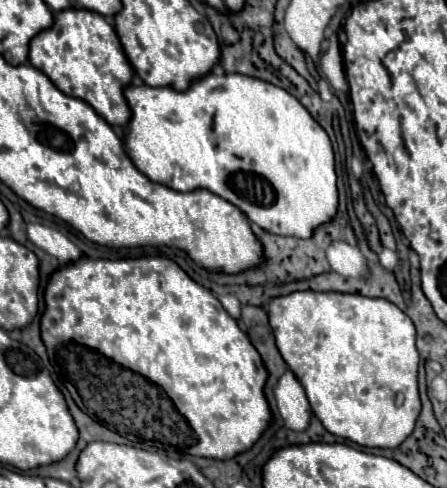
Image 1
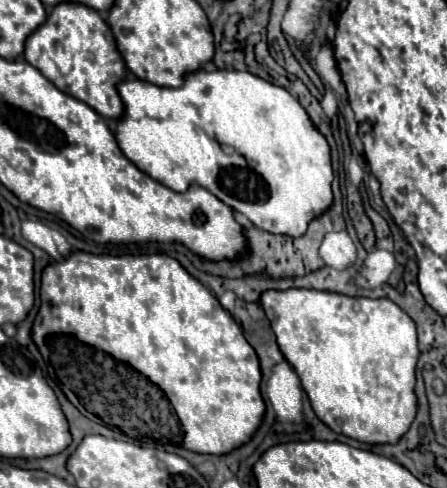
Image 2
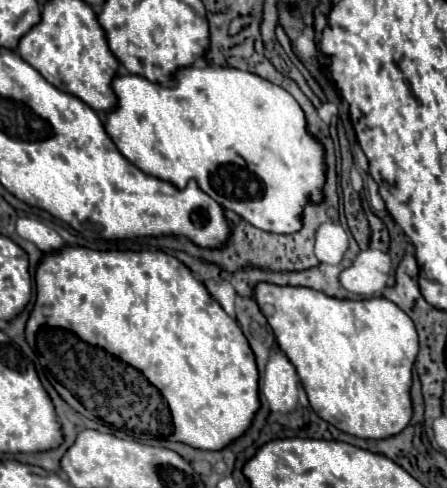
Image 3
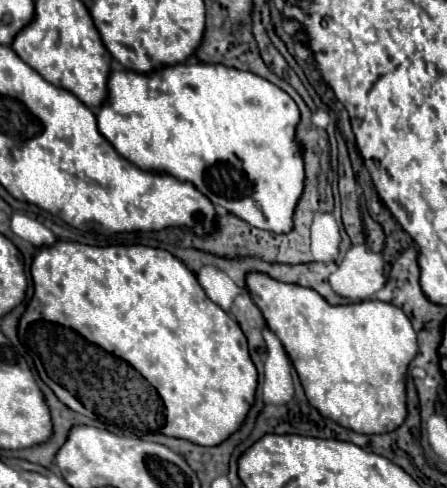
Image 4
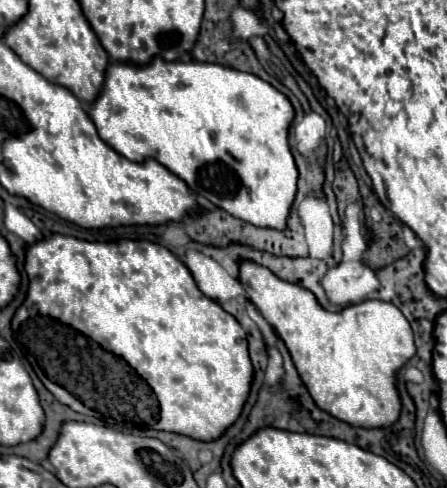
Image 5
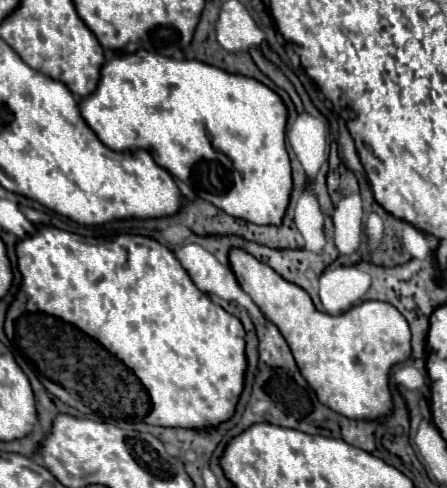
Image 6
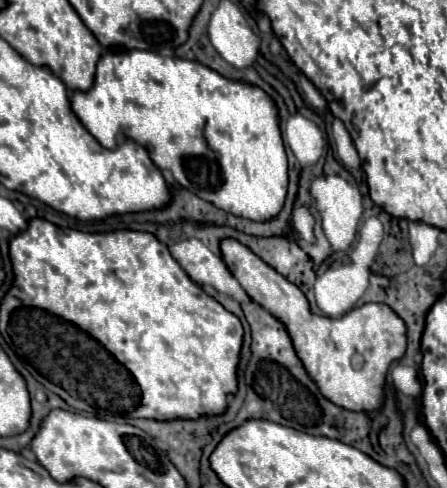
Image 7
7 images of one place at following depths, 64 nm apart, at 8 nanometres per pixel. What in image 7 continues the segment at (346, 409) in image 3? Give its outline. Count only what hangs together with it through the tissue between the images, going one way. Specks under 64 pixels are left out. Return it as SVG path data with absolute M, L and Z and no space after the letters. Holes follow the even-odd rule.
M222 238L220 252L224 264L246 294L286 324L298 358L328 400L346 410L364 412L376 410L382 404L388 368L394 360L402 358L406 350L406 328L396 312L386 304L364 304L340 318L316 316L310 312L308 300L300 288L264 264L264 260L260 260L250 248L234 238Z

